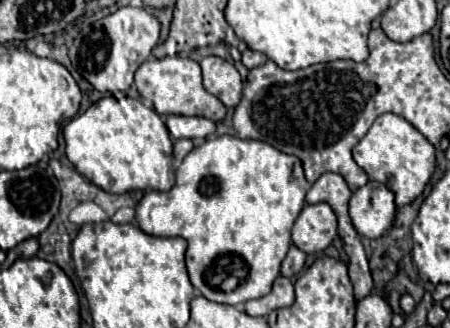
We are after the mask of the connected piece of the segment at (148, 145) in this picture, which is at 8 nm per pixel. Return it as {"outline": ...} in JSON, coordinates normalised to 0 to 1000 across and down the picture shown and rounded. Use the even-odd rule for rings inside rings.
{"outline":[[[251,293],[224,299],[220,311],[202,317],[193,341],[171,348],[158,360],[140,390],[140,421],[149,439],[149,482],[167,506],[167,518],[193,537],[207,561],[229,573],[242,591],[278,591],[291,579],[362,579],[371,585],[389,558],[389,534],[380,515],[384,488],[384,433],[376,396],[358,354],[313,317],[300,299],[273,293],[269,311]]]}

